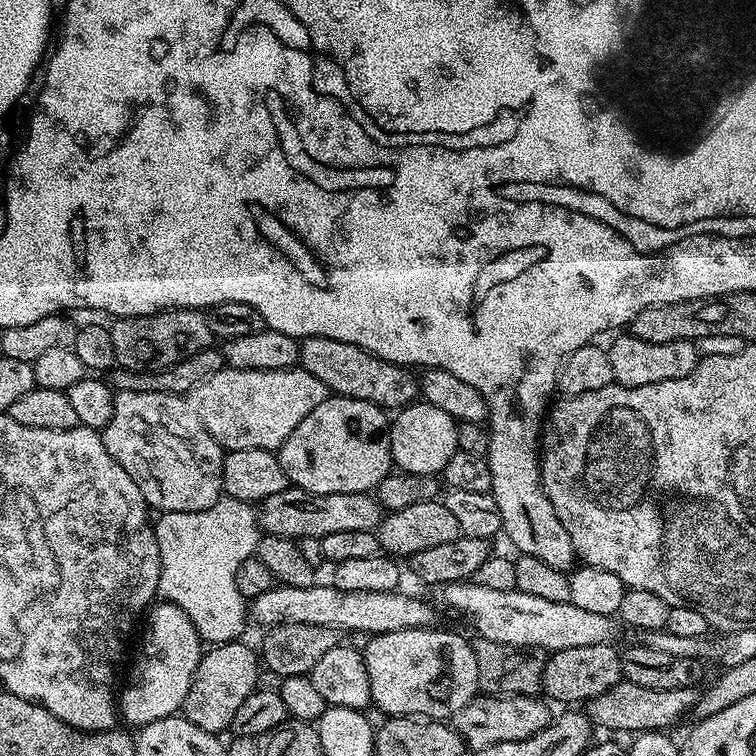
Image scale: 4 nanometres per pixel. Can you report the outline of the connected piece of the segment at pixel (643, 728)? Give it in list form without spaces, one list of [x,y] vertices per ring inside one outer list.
[[[620,679],[610,686],[606,694],[598,694],[593,700],[587,701],[586,715],[597,729],[605,728],[608,732],[664,732],[672,730],[676,723],[687,712],[695,709],[698,692],[695,687],[675,688],[674,690],[650,690],[646,686],[638,686],[638,682]]]

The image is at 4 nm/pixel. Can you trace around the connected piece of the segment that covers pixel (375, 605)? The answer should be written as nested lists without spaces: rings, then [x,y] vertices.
[[[317,582],[309,588],[273,586],[266,590],[266,594],[251,597],[250,616],[264,624],[265,629],[275,624],[305,624],[334,628],[344,634],[368,632],[369,637],[386,634],[390,630],[430,628],[437,623],[437,609],[431,603],[428,605],[414,596],[403,596],[402,593],[400,590],[382,594],[370,594],[364,590],[338,590],[328,582]]]

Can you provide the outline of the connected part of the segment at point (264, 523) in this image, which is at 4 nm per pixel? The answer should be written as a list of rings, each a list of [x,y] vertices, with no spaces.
[[[295,486],[282,490],[282,494],[270,494],[270,498],[259,501],[258,515],[260,517],[261,533],[270,536],[281,536],[300,541],[302,538],[319,540],[326,534],[339,534],[345,530],[366,530],[371,532],[380,527],[382,509],[372,492],[358,494],[314,494]]]

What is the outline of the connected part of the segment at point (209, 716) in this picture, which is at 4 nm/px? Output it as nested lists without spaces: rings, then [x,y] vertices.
[[[244,642],[209,647],[201,655],[198,670],[192,676],[182,715],[202,730],[213,734],[227,733],[234,722],[234,714],[238,714],[238,709],[242,707],[242,702],[246,702],[246,698],[250,698],[250,694],[258,687],[256,664],[258,668],[257,649],[247,648]]]

